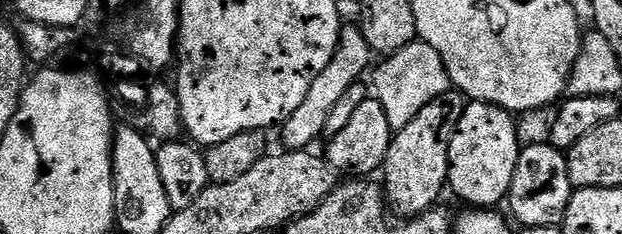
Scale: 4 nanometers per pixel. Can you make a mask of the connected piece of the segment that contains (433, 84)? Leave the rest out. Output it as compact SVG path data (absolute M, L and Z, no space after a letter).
M422 40L411 41L402 51L385 56L380 66L377 64L376 69L376 89L374 85L374 96L377 101L386 107L386 117L390 119L390 125L394 131L405 129L408 124L426 107L426 103L434 103L438 95L447 93L450 88L448 80L448 68L434 51Z

